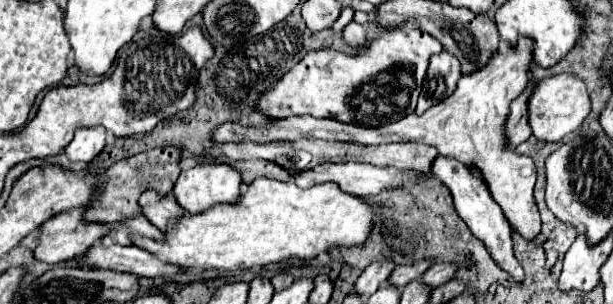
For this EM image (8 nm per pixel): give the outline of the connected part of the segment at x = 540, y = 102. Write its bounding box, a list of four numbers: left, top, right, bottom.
[529,73,591,143]

